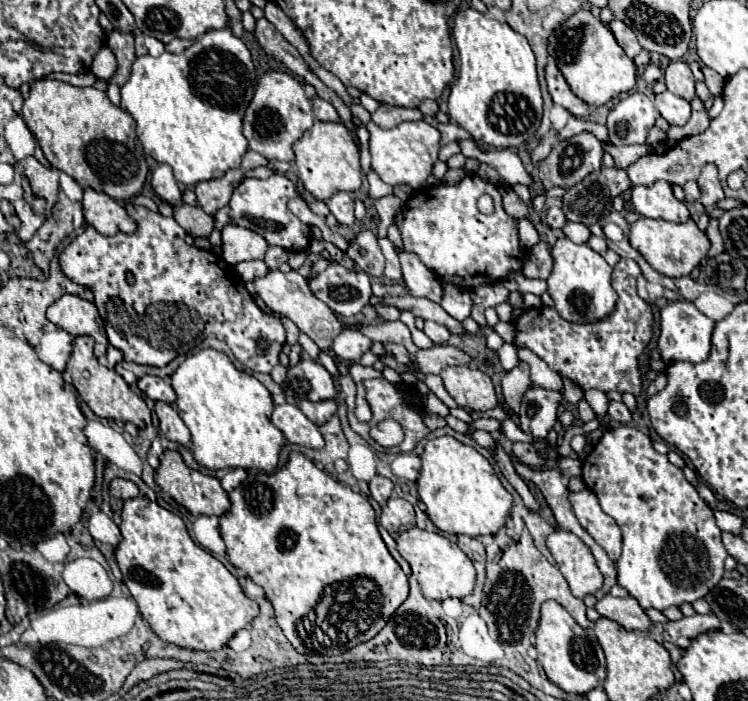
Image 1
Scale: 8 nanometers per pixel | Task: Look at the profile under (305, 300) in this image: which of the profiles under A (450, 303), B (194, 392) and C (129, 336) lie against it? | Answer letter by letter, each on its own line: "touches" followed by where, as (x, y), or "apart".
A: apart
B: apart
C: touches (248, 291)

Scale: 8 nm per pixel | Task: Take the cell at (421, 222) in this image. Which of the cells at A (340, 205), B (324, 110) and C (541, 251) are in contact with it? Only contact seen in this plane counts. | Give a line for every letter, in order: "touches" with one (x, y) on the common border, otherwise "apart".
A: apart
B: apart
C: touches (523, 261)

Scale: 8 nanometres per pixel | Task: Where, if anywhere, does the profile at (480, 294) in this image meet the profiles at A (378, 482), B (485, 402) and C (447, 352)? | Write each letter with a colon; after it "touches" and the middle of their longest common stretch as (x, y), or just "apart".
A: apart
B: apart
C: apart

